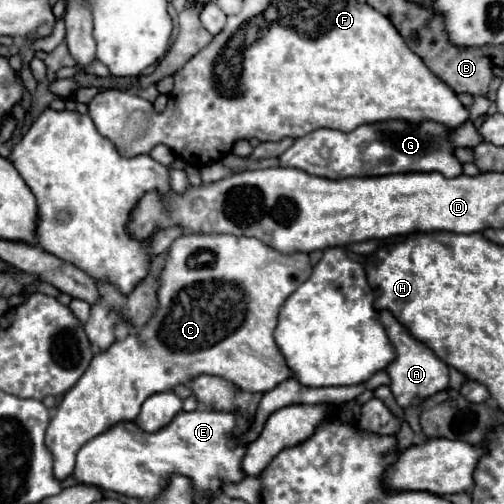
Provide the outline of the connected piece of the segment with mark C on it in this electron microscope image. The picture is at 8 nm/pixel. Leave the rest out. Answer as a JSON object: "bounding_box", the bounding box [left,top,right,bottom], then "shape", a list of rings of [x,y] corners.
{"bounding_box":[45,233,313,481],"shape":[[[189,233],[177,237],[171,243],[165,265],[159,273],[157,309],[149,323],[139,333],[117,339],[105,351],[99,351],[91,359],[81,379],[65,393],[63,401],[57,405],[57,411],[53,413],[45,435],[45,443],[55,459],[55,477],[59,481],[69,477],[73,473],[77,449],[81,449],[89,437],[103,433],[119,421],[133,421],[141,411],[145,397],[153,393],[171,391],[177,385],[189,385],[197,375],[203,373],[223,377],[229,383],[251,393],[271,391],[281,381],[293,377],[273,341],[273,329],[277,325],[277,309],[283,305],[285,297],[289,297],[289,293],[293,293],[293,289],[297,289],[297,285],[309,277],[311,269],[313,267],[309,263],[309,255],[283,255],[253,237],[205,233]]]}

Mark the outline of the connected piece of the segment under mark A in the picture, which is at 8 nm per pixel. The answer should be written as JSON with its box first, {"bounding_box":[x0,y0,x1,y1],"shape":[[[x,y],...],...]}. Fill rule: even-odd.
{"bounding_box":[379,311,449,407],"shape":[[[379,311],[379,323],[383,325],[393,349],[395,349],[395,359],[385,367],[389,379],[391,379],[391,391],[399,407],[409,407],[409,405],[419,405],[423,397],[435,395],[437,391],[445,389],[449,385],[449,369],[447,365],[435,357],[435,353],[413,339],[407,329],[389,313],[389,311]]]}

